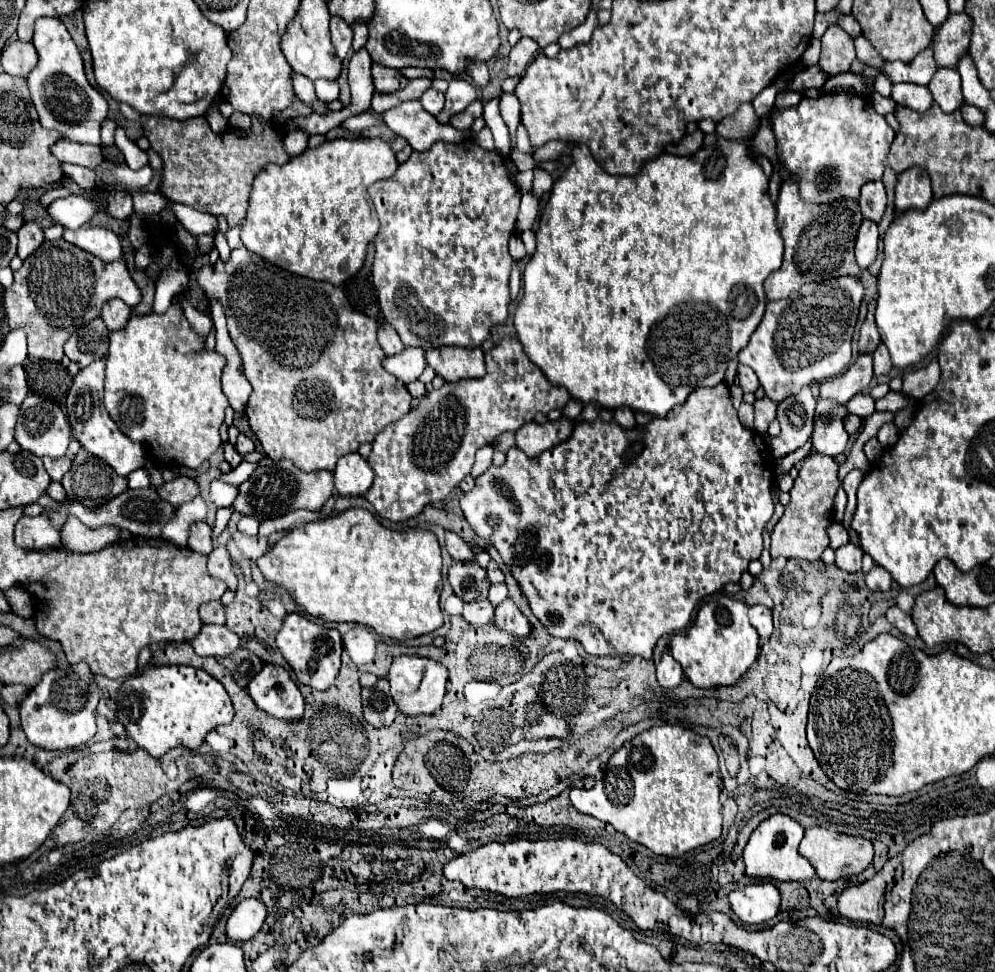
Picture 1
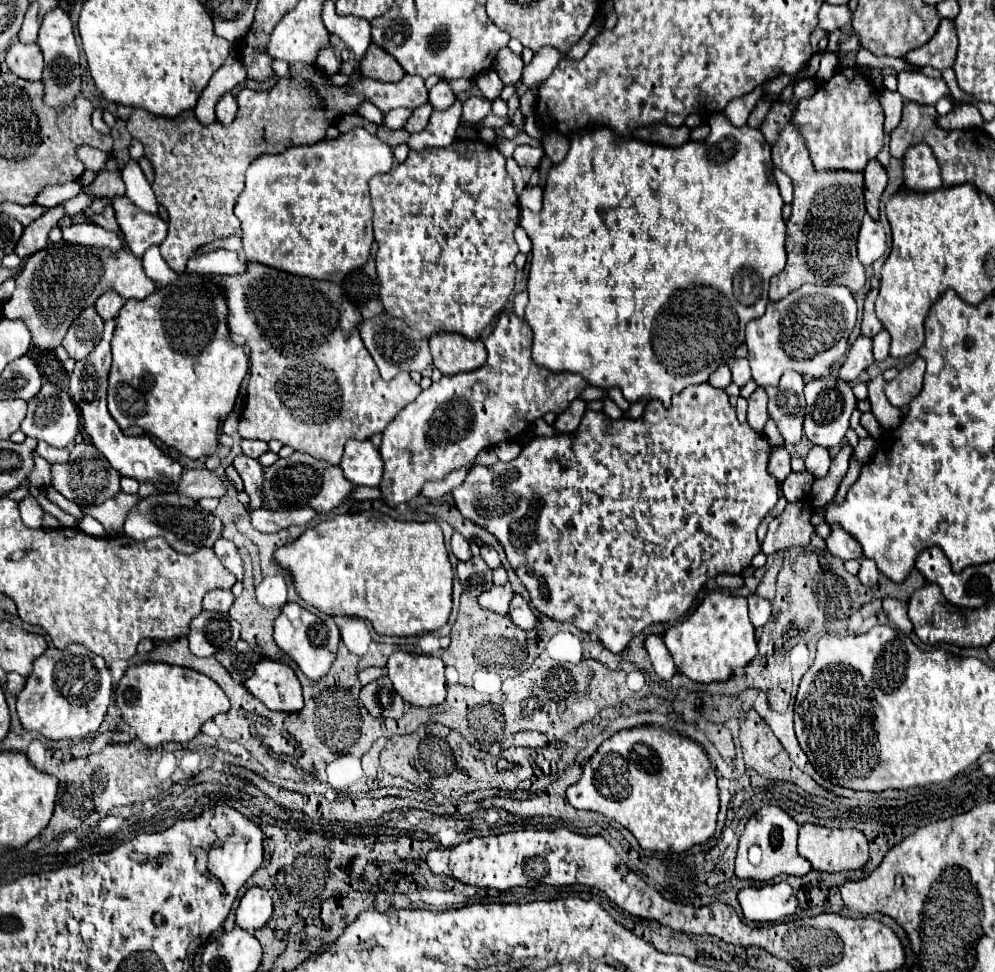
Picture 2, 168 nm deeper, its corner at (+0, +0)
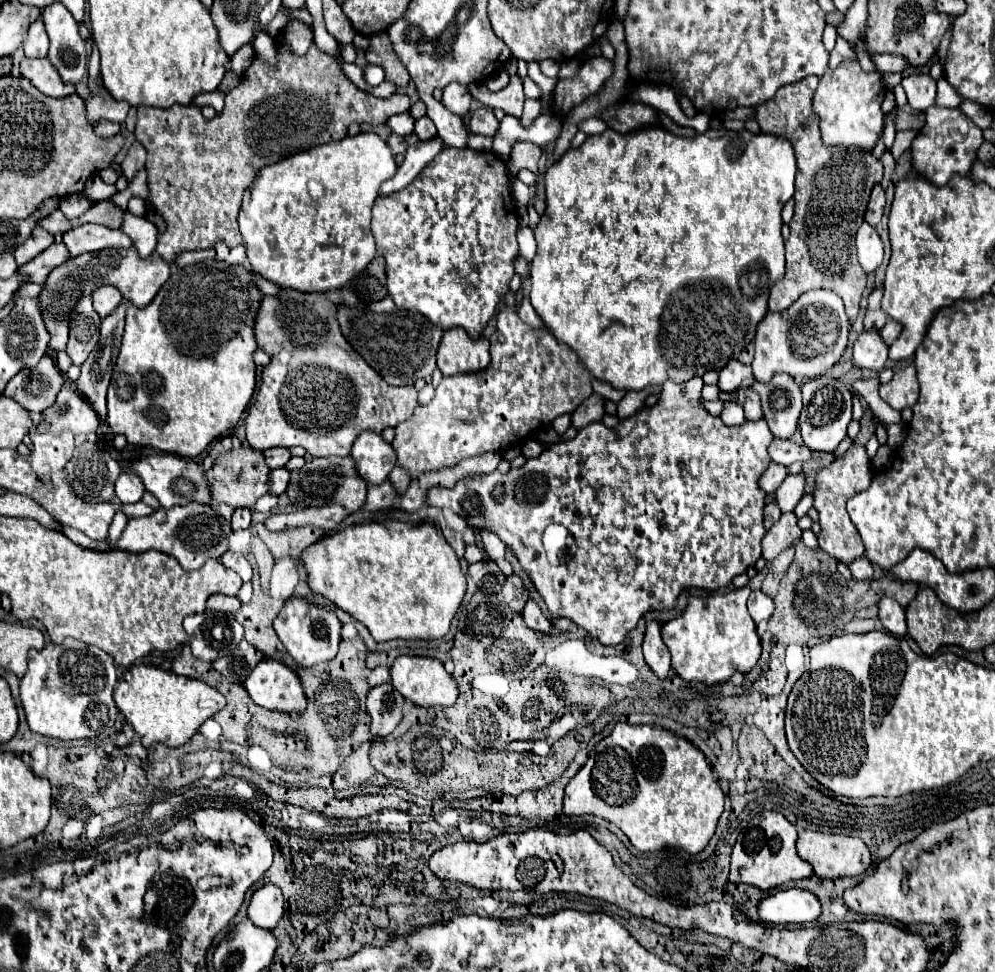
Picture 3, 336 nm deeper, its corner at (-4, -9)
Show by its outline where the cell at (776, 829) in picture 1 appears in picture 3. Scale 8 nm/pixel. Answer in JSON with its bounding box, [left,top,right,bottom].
[729,810,813,890]

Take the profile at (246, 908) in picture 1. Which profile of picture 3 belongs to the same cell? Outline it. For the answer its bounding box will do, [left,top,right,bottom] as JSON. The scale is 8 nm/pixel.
[249,884,283,930]

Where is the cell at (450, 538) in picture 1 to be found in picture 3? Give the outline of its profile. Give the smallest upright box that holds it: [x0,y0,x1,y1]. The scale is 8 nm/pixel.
[465,544,485,564]

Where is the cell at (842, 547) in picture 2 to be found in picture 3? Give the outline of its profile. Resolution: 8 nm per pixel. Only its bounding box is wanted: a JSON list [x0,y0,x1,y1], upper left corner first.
[813,442,873,562]

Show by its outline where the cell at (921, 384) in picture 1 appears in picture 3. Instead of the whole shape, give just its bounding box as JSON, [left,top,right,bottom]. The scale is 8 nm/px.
[879,364,919,410]

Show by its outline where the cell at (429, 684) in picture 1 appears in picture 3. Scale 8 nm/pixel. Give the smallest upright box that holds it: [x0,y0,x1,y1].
[391,656,459,706]

